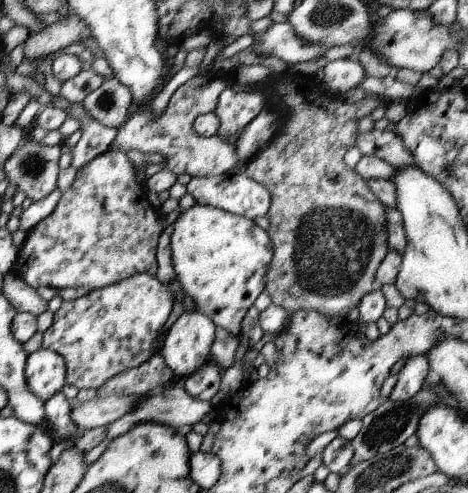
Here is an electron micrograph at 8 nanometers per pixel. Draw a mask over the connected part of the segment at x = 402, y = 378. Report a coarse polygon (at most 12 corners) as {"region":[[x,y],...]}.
{"region":[[425,354],[407,358],[387,400],[407,402],[429,376]]}

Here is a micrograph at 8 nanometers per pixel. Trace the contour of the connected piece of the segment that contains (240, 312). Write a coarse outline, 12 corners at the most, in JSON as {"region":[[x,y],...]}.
{"region":[[213,206],[171,224],[171,262],[195,310],[239,338],[273,244]]}

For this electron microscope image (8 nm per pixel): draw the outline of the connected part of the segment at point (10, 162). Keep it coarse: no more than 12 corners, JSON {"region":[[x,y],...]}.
{"region":[[31,140],[3,162],[7,182],[39,202],[57,188],[59,146]]}

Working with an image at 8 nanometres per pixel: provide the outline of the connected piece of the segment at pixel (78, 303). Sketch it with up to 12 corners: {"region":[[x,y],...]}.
{"region":[[153,274],[63,302],[41,348],[97,390],[147,362],[173,294]]}

